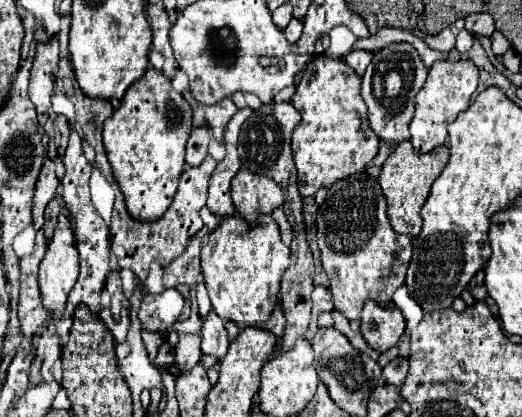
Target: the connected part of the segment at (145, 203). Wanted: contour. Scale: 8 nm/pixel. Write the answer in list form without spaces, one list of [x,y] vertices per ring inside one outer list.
[[[148,68],[146,74],[134,82],[122,102],[120,108],[104,122],[104,148],[108,162],[112,166],[112,174],[124,194],[128,214],[138,222],[154,222],[168,210],[176,190],[178,180],[184,172],[184,148],[192,132],[192,108],[182,98],[180,92],[172,88],[170,78],[164,78],[162,72]]]

